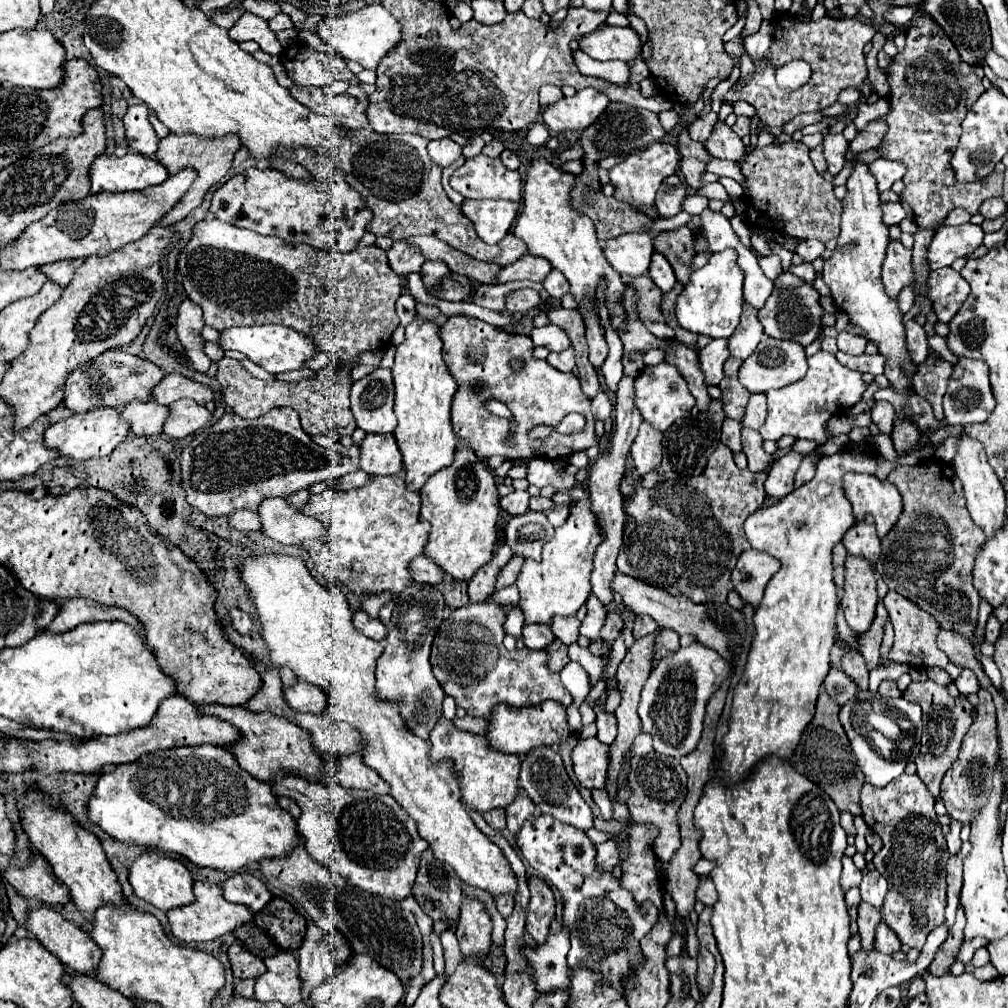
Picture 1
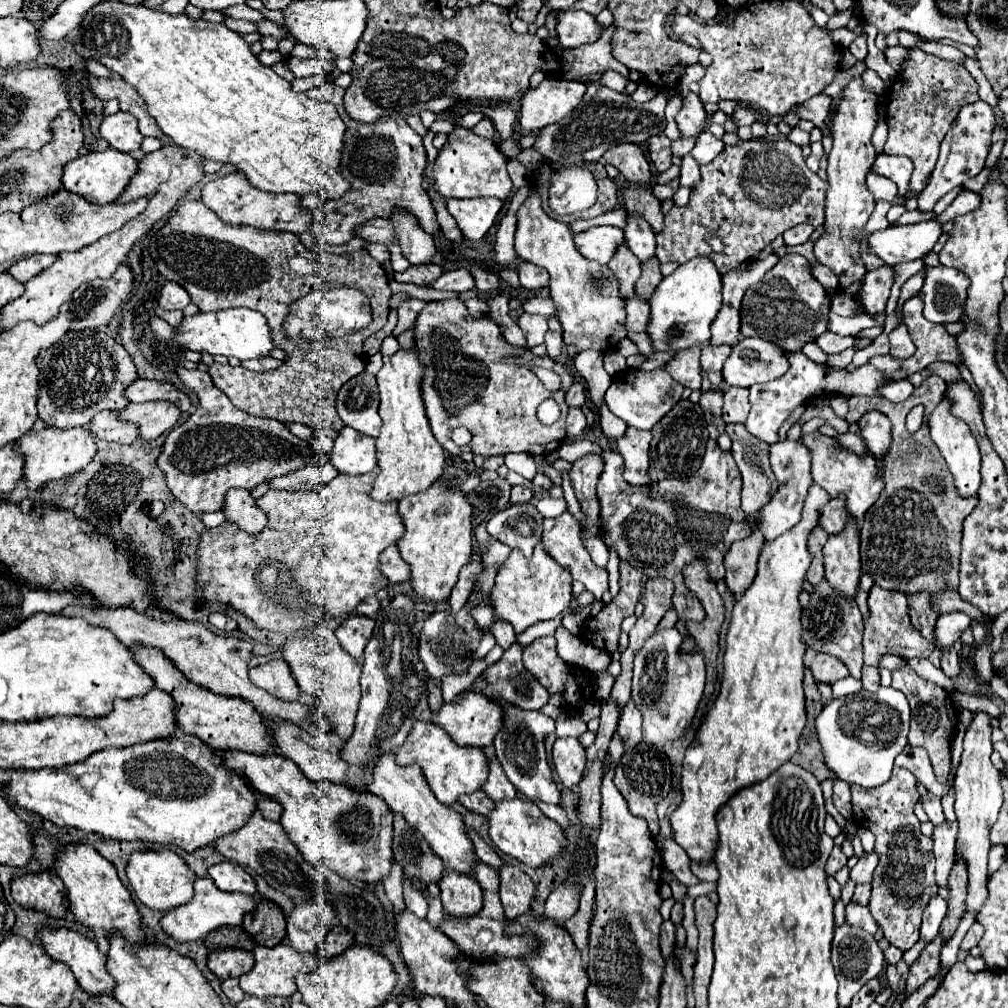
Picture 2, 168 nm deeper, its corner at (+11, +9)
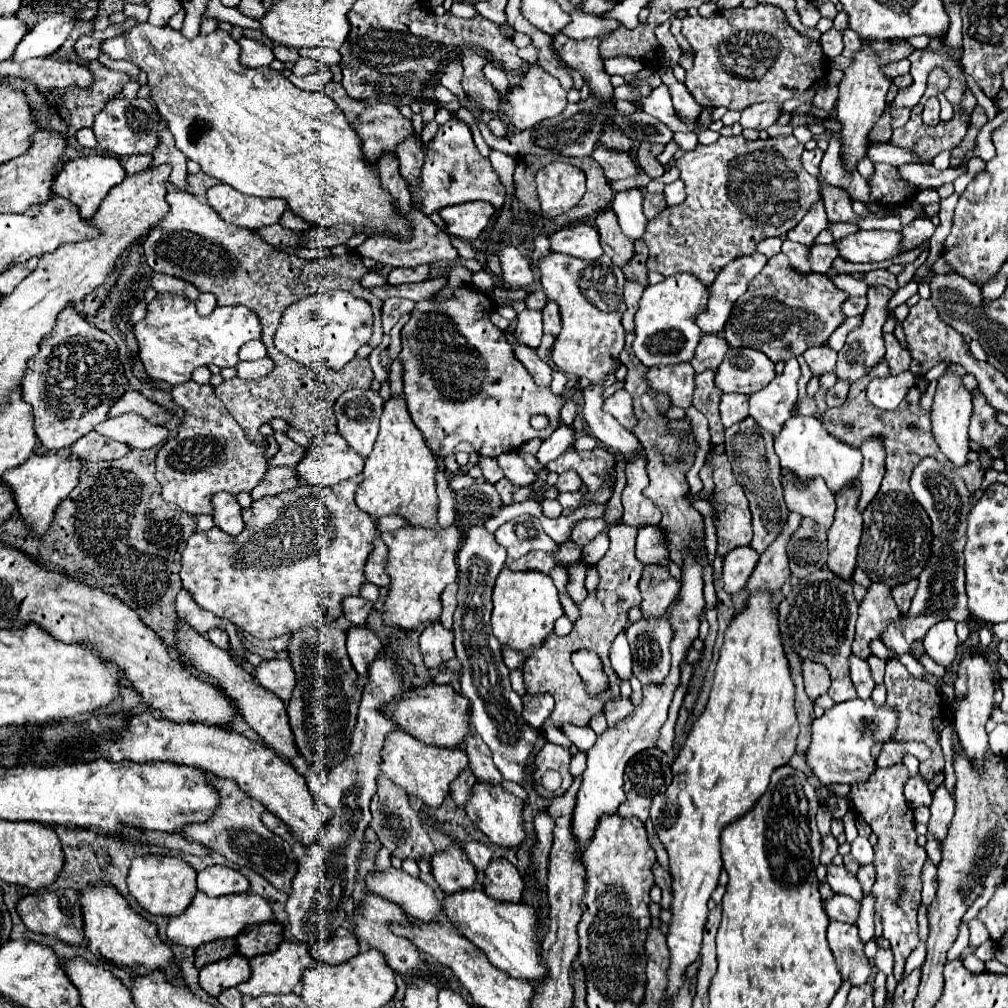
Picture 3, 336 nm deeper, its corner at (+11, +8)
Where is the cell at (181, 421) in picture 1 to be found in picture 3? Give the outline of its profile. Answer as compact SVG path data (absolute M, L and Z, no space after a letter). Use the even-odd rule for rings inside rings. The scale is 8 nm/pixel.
M128 412L114 418L108 418L106 422L96 426L96 432L126 442L130 448L152 448L168 438L168 428L160 424L152 424L150 420L144 420L144 416Z

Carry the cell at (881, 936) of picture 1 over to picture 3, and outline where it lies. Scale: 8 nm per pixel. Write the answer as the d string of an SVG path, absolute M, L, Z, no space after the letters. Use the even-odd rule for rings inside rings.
M836 894L832 900L828 900L824 904L824 908L826 908L826 914L832 920L840 920L840 922L852 922L852 924L856 924L858 916L860 916L860 902L856 902L850 896Z

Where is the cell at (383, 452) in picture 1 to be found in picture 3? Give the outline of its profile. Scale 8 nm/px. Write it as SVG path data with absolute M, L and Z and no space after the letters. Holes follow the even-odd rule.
M334 432L330 436L318 436L312 442L312 446L306 450L306 456L296 466L296 472L308 484L334 486L334 484L340 484L344 480L358 476L362 472L362 468L364 468L364 458L358 456L358 452L352 452L352 448L348 448L346 440L338 432Z

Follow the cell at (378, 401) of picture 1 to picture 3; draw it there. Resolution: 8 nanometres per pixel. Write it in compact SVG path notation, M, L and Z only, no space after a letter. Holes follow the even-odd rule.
M350 388L334 404L338 418L338 432L360 454L368 456L378 436L378 420L384 400L380 392L368 388Z

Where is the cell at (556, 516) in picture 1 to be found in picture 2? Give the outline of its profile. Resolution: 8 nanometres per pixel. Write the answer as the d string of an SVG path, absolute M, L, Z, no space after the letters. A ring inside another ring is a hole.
M544 497L544 499L536 501L536 507L542 513L542 517L556 517L566 511L566 501L554 499L554 497Z

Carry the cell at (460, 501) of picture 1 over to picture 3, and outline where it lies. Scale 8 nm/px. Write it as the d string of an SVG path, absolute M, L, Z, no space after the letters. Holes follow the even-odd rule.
M440 524L432 528L402 526L392 532L382 532L380 538L388 544L388 564L386 572L390 576L390 594L384 604L384 622L388 626L400 626L404 630L414 630L424 622L436 622L440 618L440 592L458 578L456 552L460 550L462 532L458 526L442 528Z

